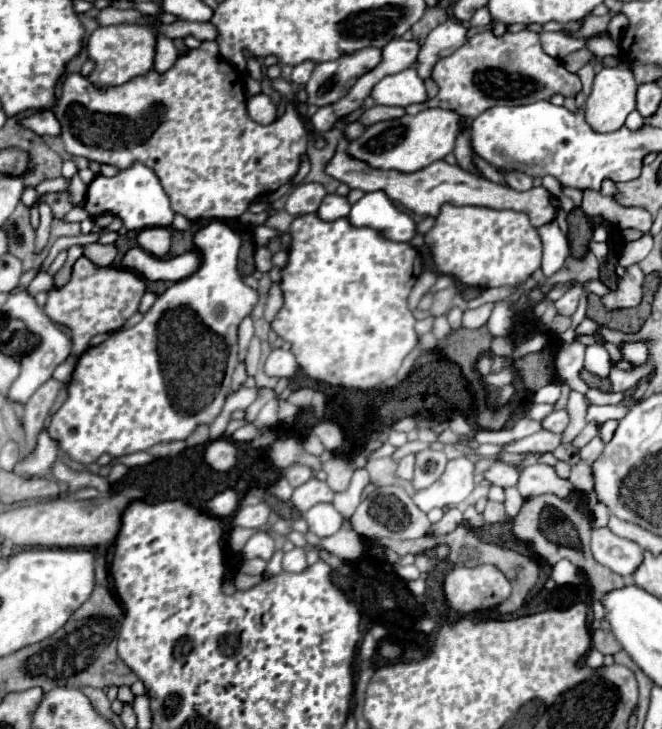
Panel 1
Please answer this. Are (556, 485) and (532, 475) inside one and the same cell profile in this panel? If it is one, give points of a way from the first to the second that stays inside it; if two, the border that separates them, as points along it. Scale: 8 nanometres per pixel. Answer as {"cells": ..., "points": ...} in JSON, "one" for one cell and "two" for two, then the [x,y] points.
{"cells":"one","points":[[544,476]]}

